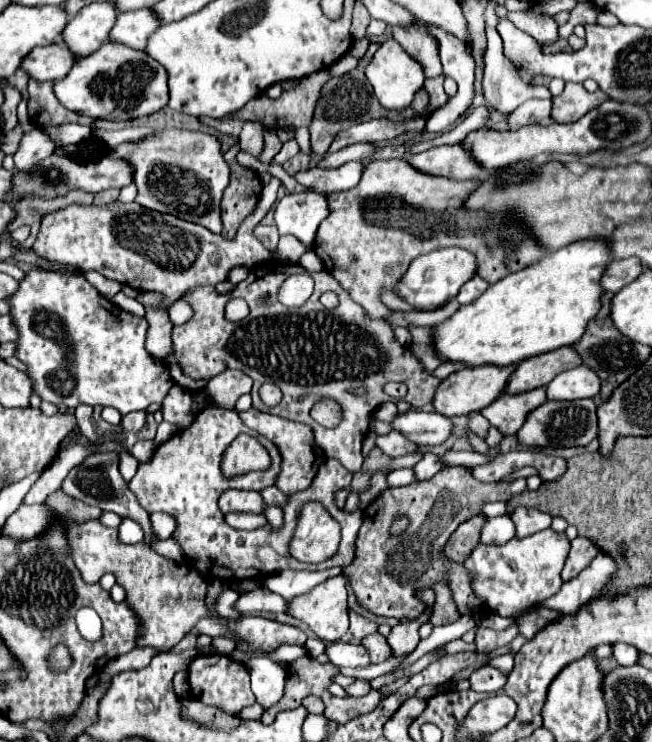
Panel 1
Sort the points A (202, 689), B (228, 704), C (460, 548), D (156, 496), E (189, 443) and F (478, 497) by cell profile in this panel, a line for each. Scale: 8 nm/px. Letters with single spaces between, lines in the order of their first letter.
A B
C
D E
F

